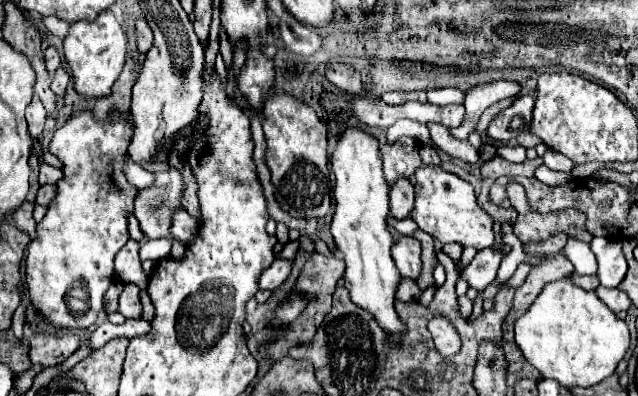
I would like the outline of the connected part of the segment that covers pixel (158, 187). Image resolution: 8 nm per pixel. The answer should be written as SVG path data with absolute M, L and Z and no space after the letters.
M170 166L170 170L154 172L154 182L136 192L134 216L140 222L144 242L154 238L178 240L172 232L172 214L182 208L184 180L180 170Z

